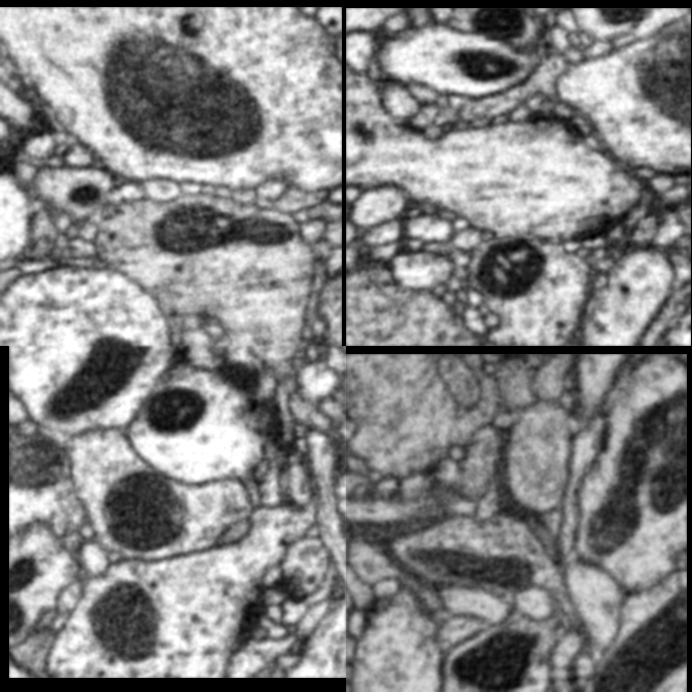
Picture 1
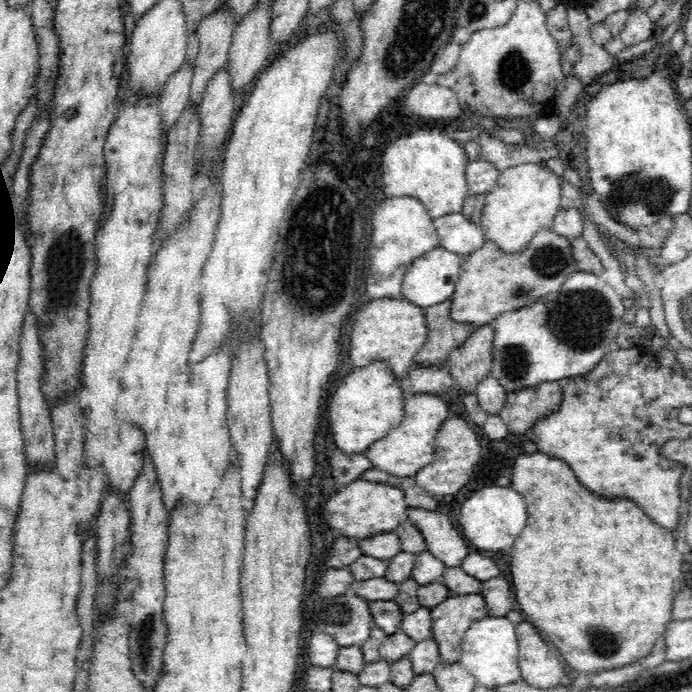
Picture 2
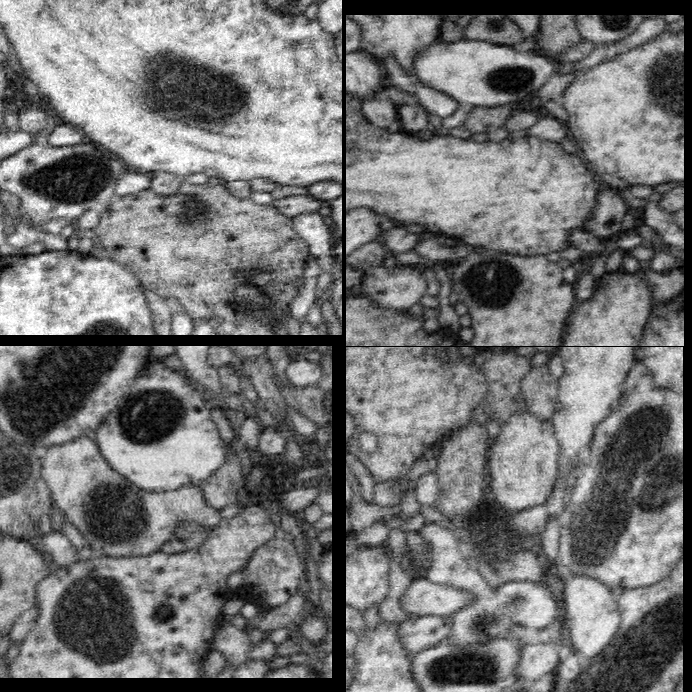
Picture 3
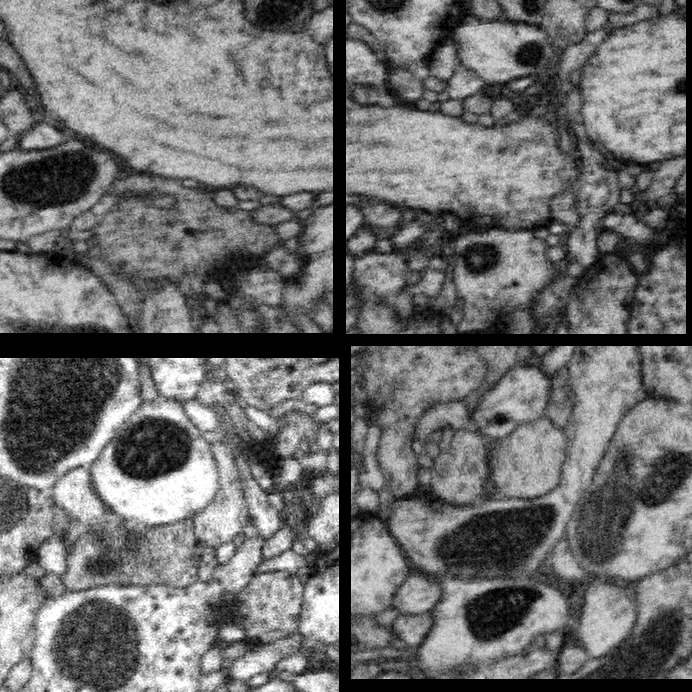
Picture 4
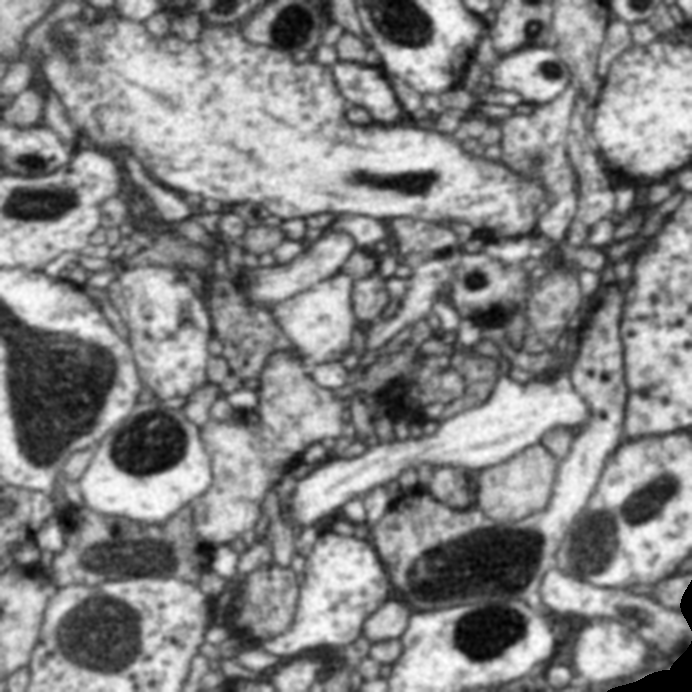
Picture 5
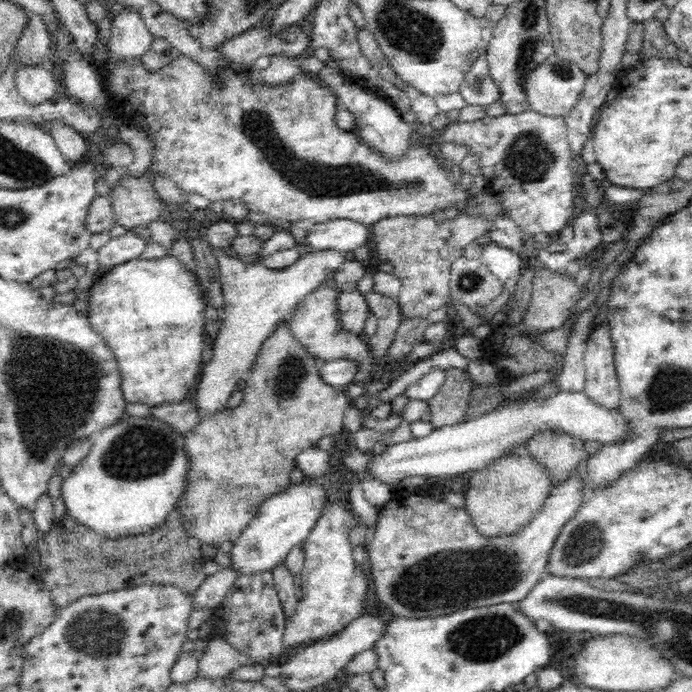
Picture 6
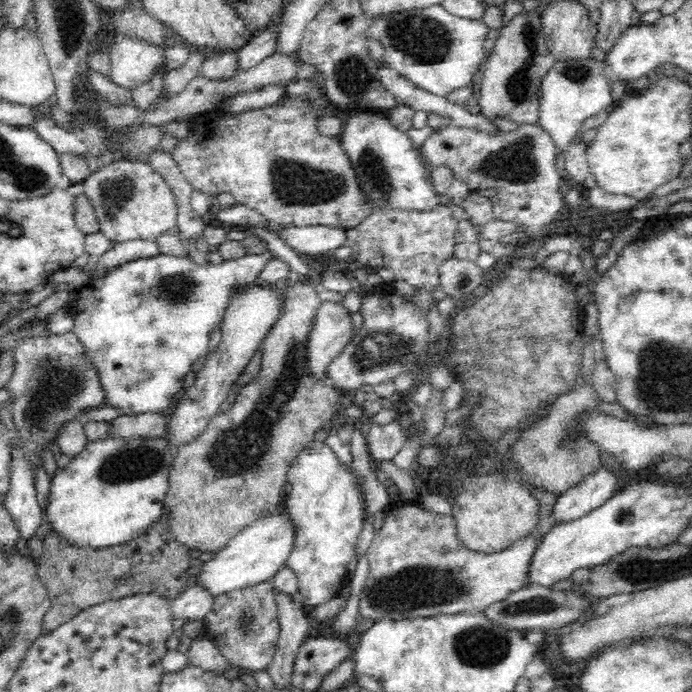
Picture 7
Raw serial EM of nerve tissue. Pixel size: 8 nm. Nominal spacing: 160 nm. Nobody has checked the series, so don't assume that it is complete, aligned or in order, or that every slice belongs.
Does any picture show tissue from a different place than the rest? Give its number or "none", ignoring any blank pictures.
2

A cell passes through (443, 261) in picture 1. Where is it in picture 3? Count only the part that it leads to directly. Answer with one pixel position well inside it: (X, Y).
(398, 288)

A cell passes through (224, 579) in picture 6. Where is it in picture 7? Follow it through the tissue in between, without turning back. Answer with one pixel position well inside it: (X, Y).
(194, 604)

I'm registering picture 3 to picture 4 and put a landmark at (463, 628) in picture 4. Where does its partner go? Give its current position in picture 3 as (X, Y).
(449, 641)

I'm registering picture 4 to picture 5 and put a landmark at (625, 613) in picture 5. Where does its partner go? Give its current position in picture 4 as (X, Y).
(629, 600)

